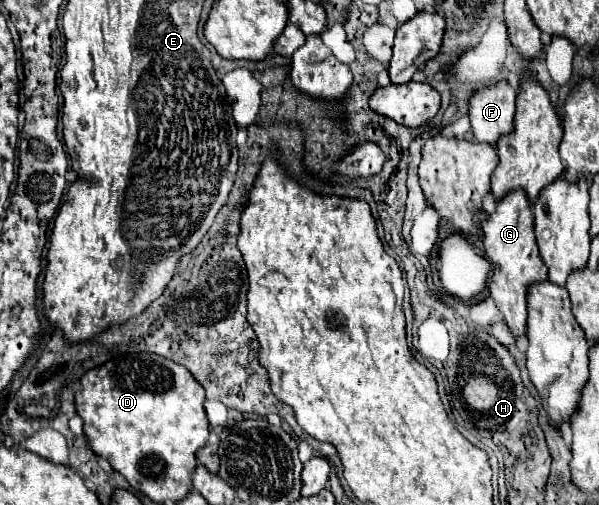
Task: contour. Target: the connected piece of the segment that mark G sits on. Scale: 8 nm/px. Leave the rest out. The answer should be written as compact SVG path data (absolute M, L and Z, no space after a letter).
M511 192L505 200L497 202L495 212L483 222L483 244L485 254L493 264L493 274L489 280L489 292L505 324L509 326L515 340L525 340L527 336L527 294L531 284L547 280L547 268L539 258L537 242L533 234L533 210L523 192Z

